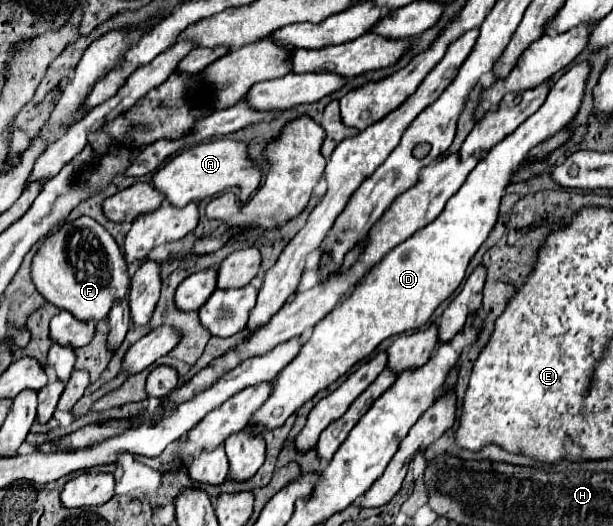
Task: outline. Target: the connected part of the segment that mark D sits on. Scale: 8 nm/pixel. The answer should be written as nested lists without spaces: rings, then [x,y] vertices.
[[[587,62],[575,64],[553,84],[551,90],[549,90],[549,84],[545,82],[533,90],[525,90],[521,96],[507,94],[501,100],[497,112],[489,112],[483,120],[479,120],[473,126],[467,140],[463,142],[459,150],[459,158],[485,154],[495,144],[497,146],[489,154],[485,154],[481,162],[471,170],[465,184],[447,202],[445,210],[431,224],[417,230],[411,238],[395,246],[377,266],[373,266],[365,274],[361,284],[353,288],[353,292],[345,296],[339,302],[339,306],[335,306],[335,310],[329,312],[315,326],[309,342],[281,370],[275,384],[263,382],[261,386],[249,386],[237,392],[219,408],[211,410],[197,426],[193,426],[187,432],[187,442],[175,452],[175,456],[179,458],[179,466],[187,464],[187,458],[193,458],[195,454],[203,450],[211,450],[223,444],[229,434],[243,430],[247,424],[255,426],[259,432],[281,426],[295,410],[299,410],[319,390],[327,388],[339,376],[349,372],[353,364],[367,358],[385,338],[407,332],[407,330],[417,330],[423,324],[427,324],[433,310],[457,290],[457,286],[465,278],[465,270],[471,258],[475,256],[479,246],[485,242],[485,238],[493,230],[497,222],[497,214],[499,214],[499,204],[501,204],[507,184],[511,182],[511,176],[523,164],[523,160],[533,150],[533,146],[557,134],[557,130],[565,128],[571,122],[571,118],[577,114],[583,92],[585,92],[587,74],[589,74]]]

